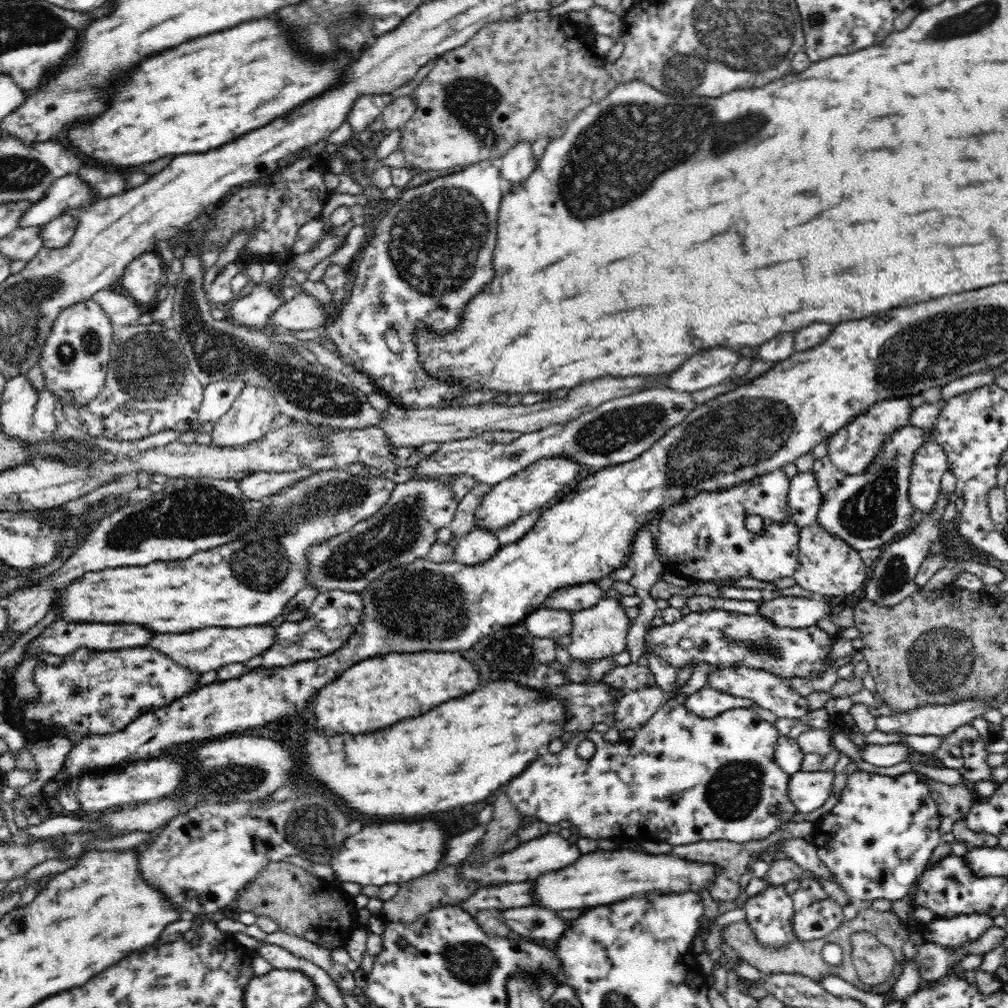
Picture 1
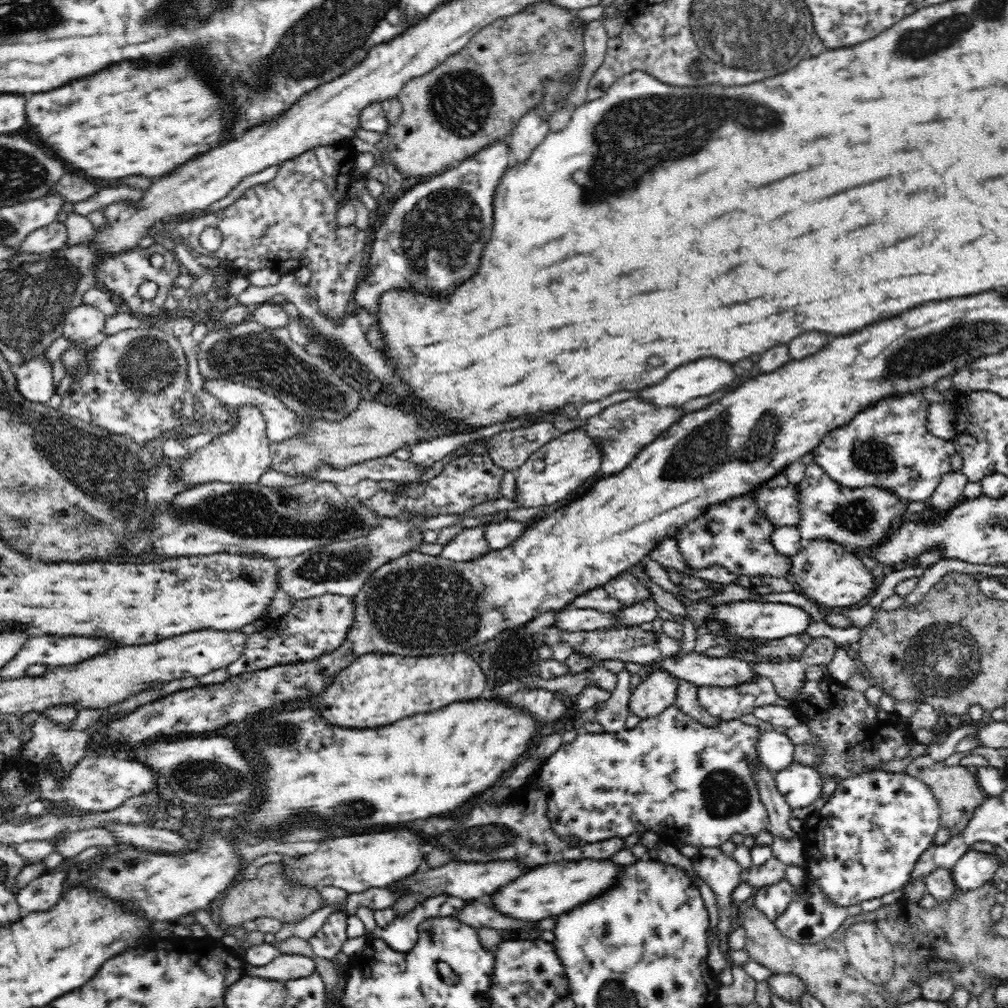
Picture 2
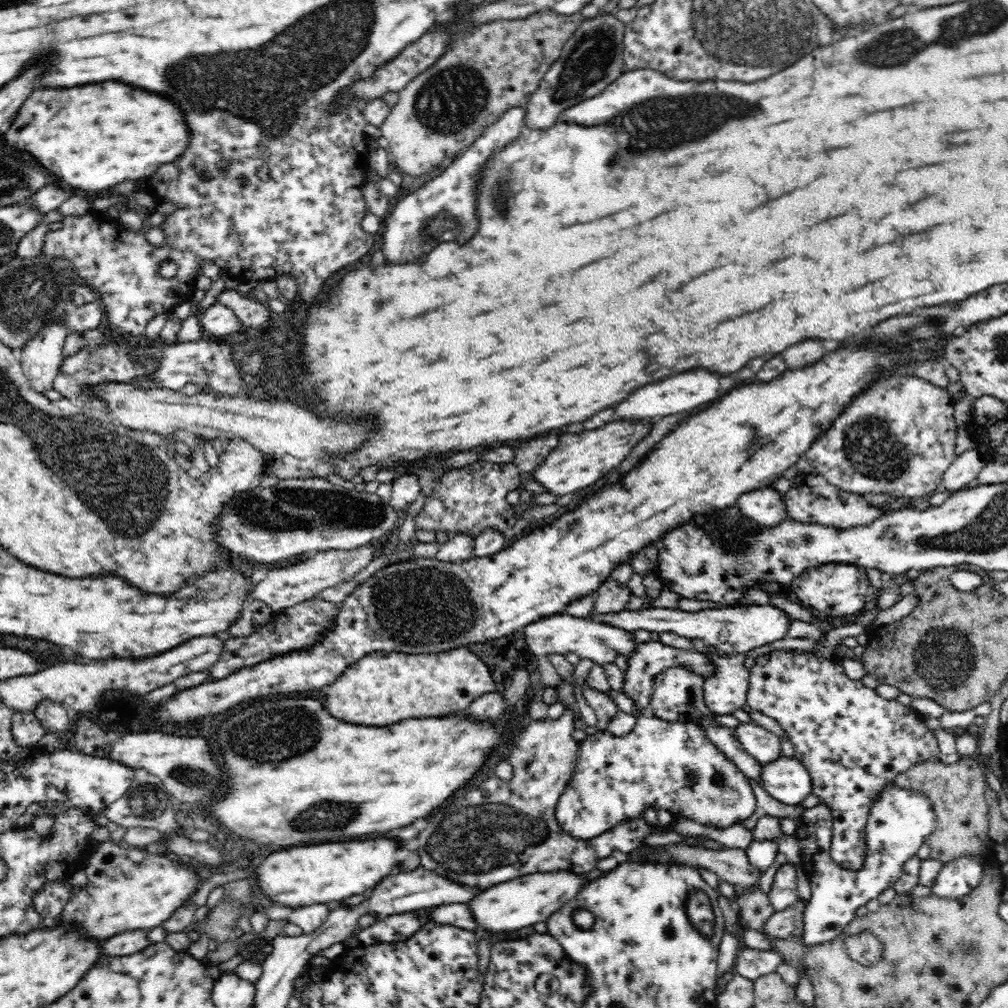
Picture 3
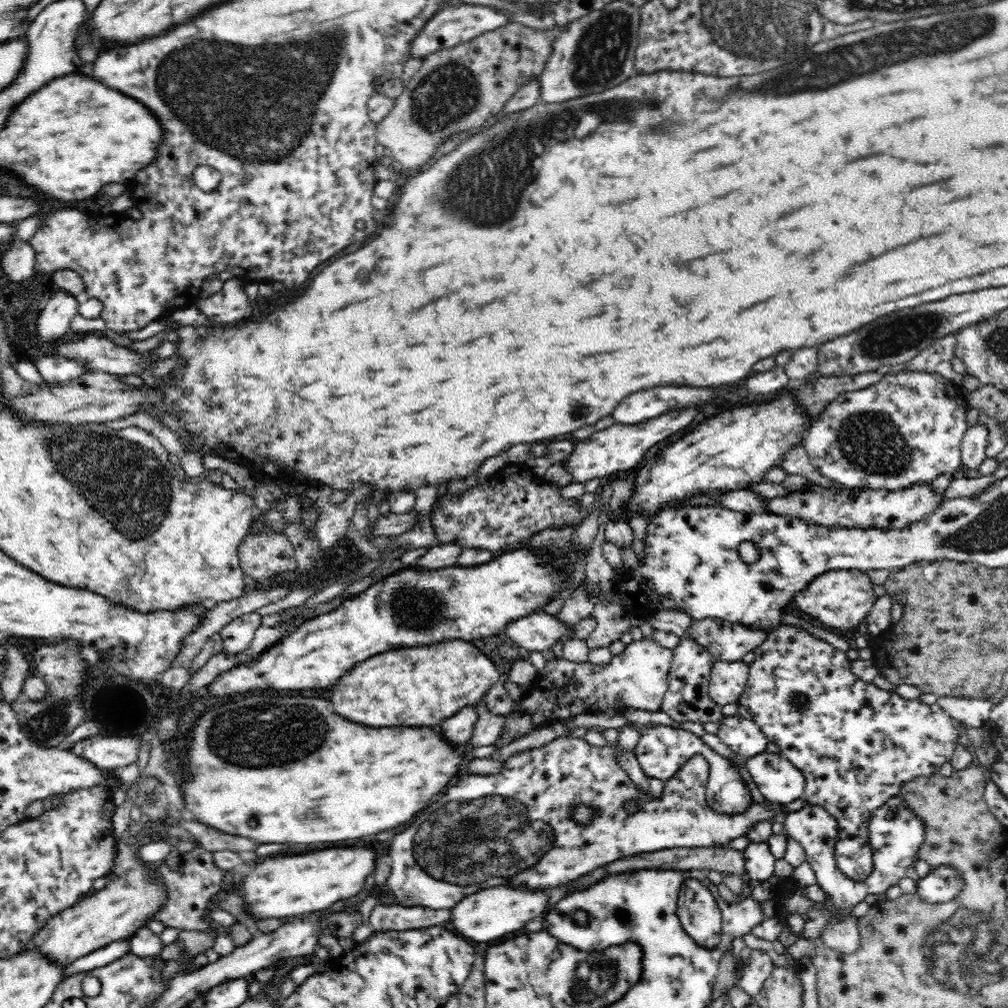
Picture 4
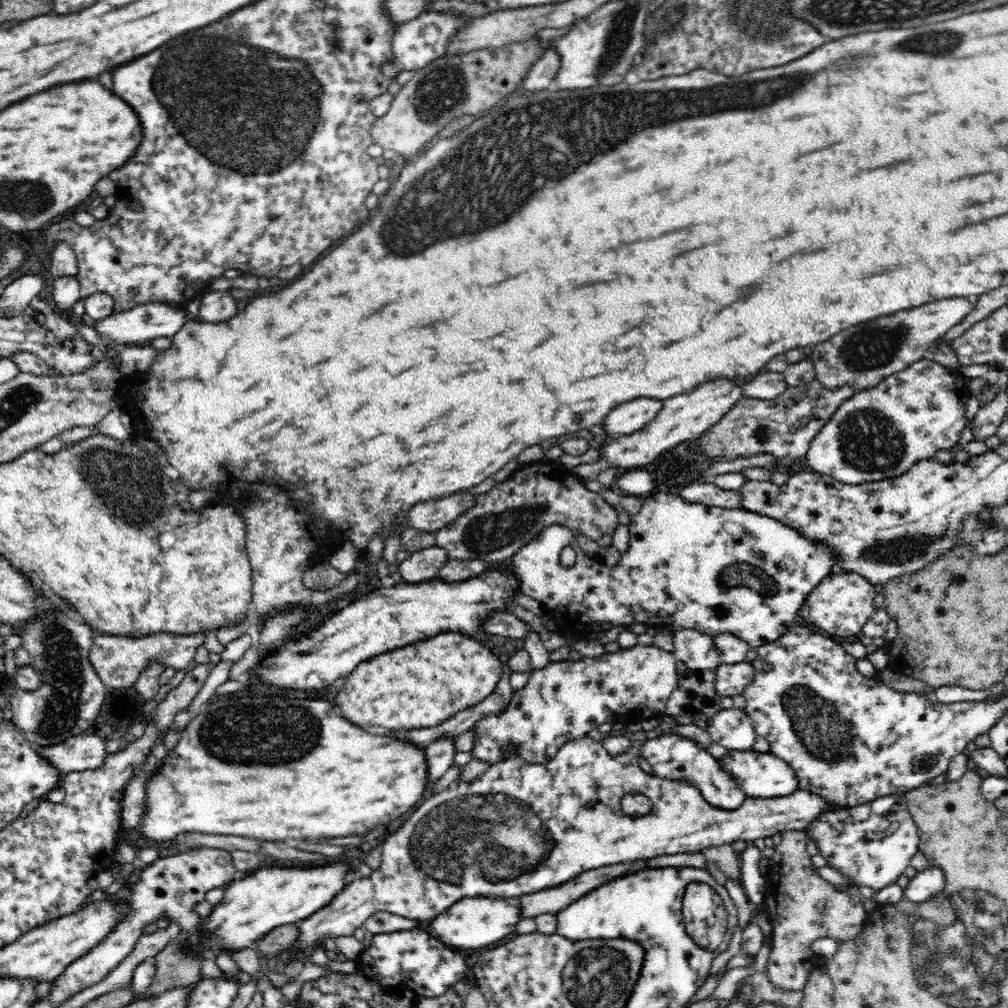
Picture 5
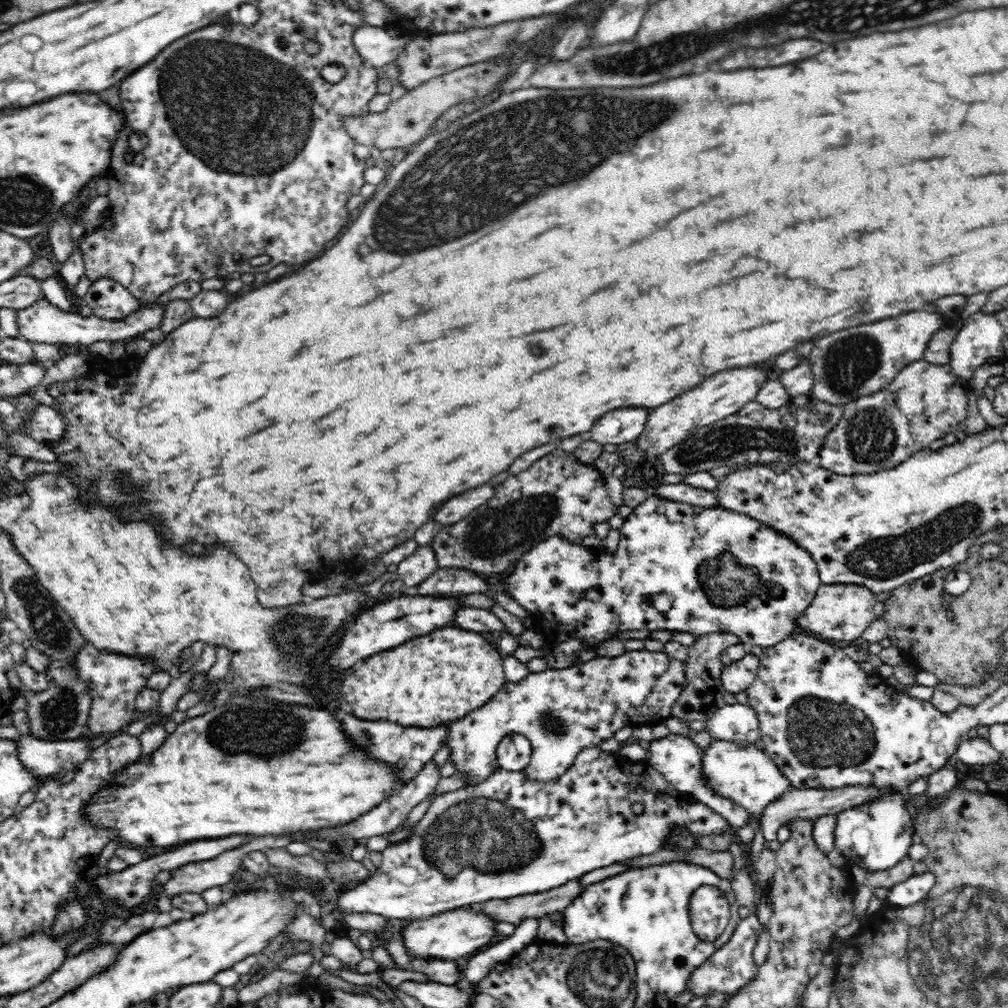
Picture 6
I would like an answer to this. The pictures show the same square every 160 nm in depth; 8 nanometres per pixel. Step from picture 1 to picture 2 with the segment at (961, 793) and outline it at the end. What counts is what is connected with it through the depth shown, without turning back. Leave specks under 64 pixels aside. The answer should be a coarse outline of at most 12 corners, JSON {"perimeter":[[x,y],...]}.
{"perimeter":[[919,755],[905,770],[930,787],[941,825],[964,830],[988,797],[973,771]]}

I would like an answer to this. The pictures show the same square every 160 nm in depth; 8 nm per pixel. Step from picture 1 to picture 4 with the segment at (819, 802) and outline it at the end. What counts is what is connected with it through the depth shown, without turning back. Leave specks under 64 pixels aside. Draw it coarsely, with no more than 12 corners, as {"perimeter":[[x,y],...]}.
{"perimeter":[[782,754],[750,757],[750,783],[770,803],[803,798],[805,776]]}

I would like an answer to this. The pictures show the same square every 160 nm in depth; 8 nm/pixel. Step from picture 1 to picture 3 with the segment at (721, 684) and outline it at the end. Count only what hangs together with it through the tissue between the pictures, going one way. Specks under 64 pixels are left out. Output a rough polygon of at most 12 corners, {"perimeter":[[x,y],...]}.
{"perimeter":[[660,641],[640,643],[627,660],[623,689],[641,711],[650,704],[654,676],[688,667],[708,678],[706,653]]}

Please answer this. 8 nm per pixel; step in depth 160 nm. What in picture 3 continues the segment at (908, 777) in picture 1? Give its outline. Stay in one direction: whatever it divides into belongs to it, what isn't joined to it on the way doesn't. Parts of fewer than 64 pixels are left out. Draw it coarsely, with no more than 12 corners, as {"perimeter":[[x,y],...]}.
{"perimeter":[[922,791],[874,797],[858,870],[831,858],[820,802],[795,820],[811,897],[808,947],[836,939],[892,887],[936,828]]}

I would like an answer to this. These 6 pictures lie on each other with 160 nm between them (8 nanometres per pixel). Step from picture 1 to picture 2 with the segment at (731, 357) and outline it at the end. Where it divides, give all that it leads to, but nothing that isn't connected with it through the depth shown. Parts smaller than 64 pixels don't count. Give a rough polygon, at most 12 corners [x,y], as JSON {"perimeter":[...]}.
{"perimeter":[[702,358],[676,368],[640,398],[682,406],[734,380],[724,360]]}

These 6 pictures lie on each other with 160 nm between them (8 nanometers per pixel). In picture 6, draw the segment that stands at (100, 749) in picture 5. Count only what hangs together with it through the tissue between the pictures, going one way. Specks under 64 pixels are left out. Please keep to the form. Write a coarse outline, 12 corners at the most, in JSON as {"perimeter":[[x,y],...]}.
{"perimeter":[[28,734],[19,759],[48,779],[76,770],[92,754],[92,738],[56,742]]}

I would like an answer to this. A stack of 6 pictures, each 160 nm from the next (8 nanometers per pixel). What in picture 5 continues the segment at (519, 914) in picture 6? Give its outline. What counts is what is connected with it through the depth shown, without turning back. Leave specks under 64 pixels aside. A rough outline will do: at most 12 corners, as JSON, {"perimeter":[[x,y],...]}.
{"perimeter":[[644,860],[582,872],[520,898],[522,918],[560,912],[601,884],[646,868]]}

